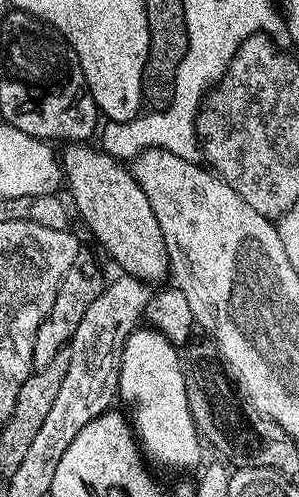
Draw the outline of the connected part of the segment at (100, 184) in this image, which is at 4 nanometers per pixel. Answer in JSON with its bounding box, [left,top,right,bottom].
[61,142,171,285]

